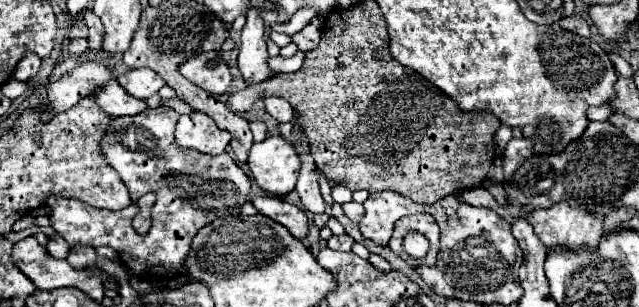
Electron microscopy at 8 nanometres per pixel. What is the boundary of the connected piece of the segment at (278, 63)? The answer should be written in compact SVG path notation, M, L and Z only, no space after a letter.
M298 52L292 58L282 58L282 56L270 58L270 64L272 64L272 70L276 74L280 74L280 72L294 72L294 70L298 70L302 66L302 60L304 60L304 54Z

